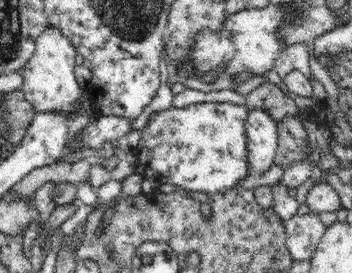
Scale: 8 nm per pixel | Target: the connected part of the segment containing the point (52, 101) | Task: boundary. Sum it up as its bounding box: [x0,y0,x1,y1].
[20,25,86,114]

